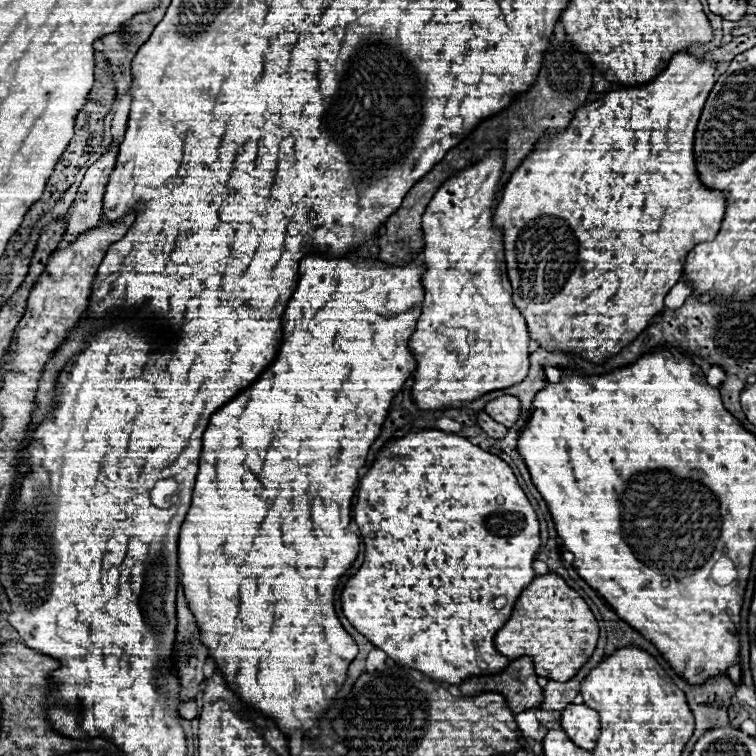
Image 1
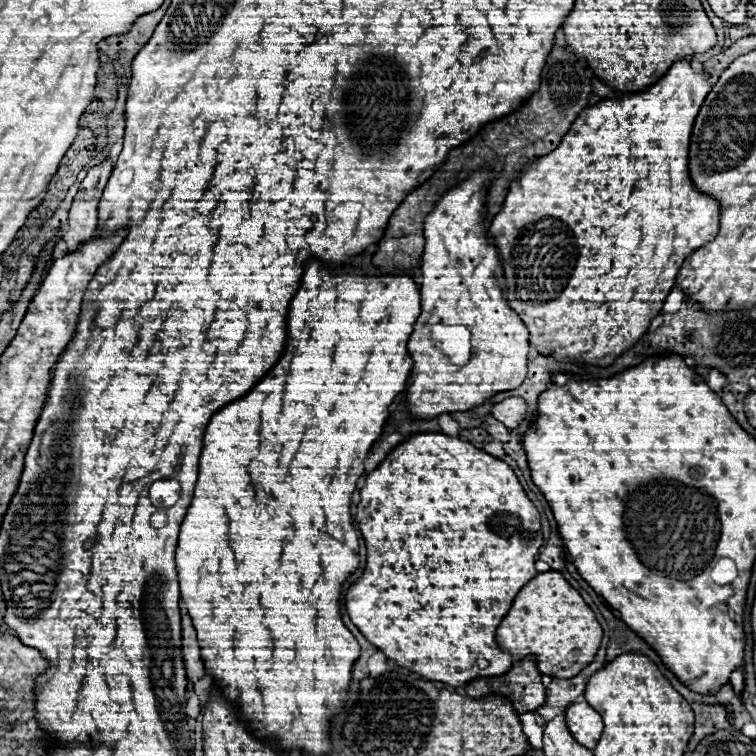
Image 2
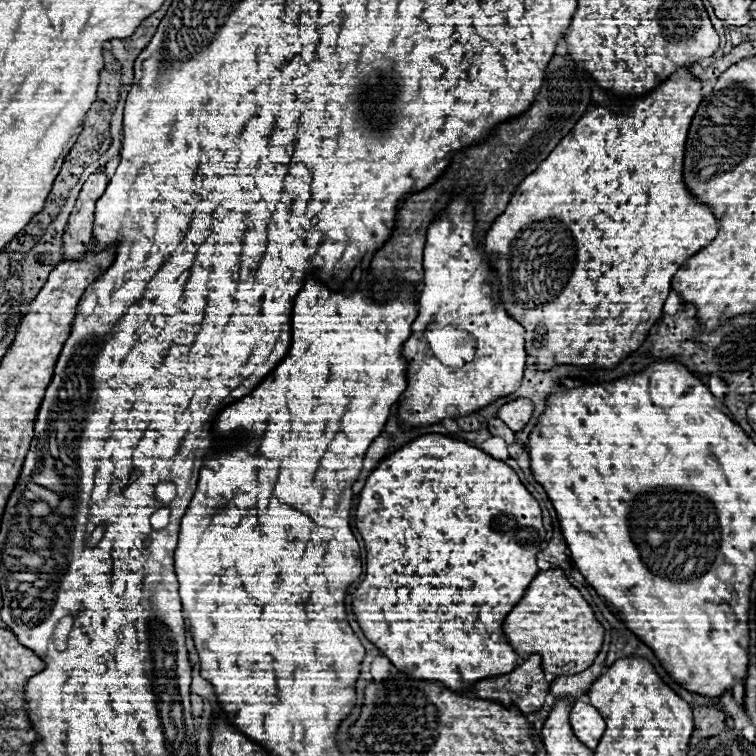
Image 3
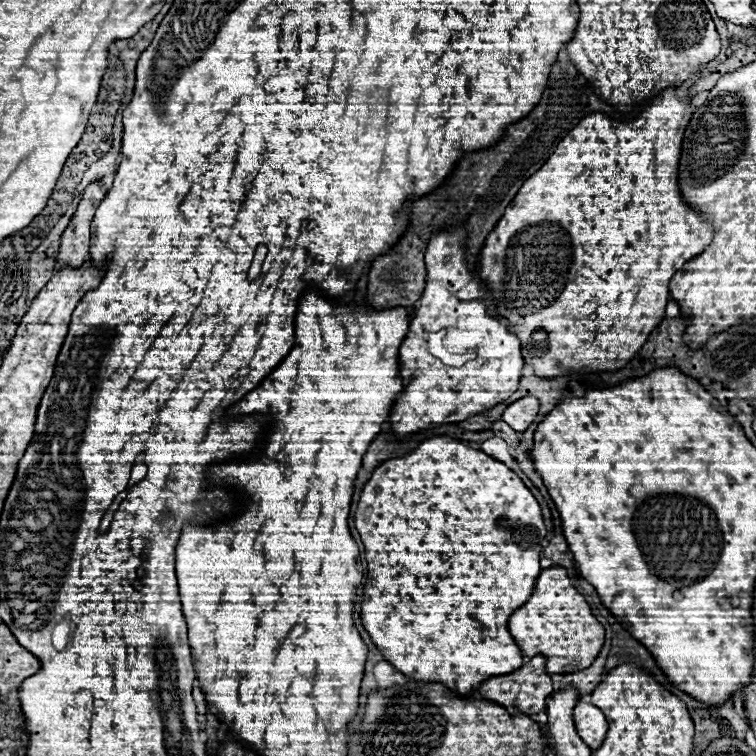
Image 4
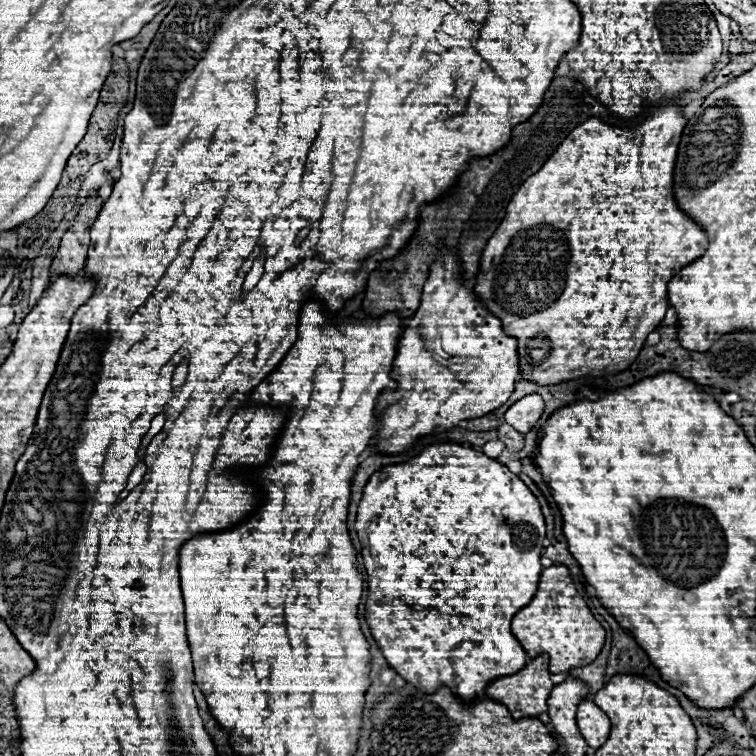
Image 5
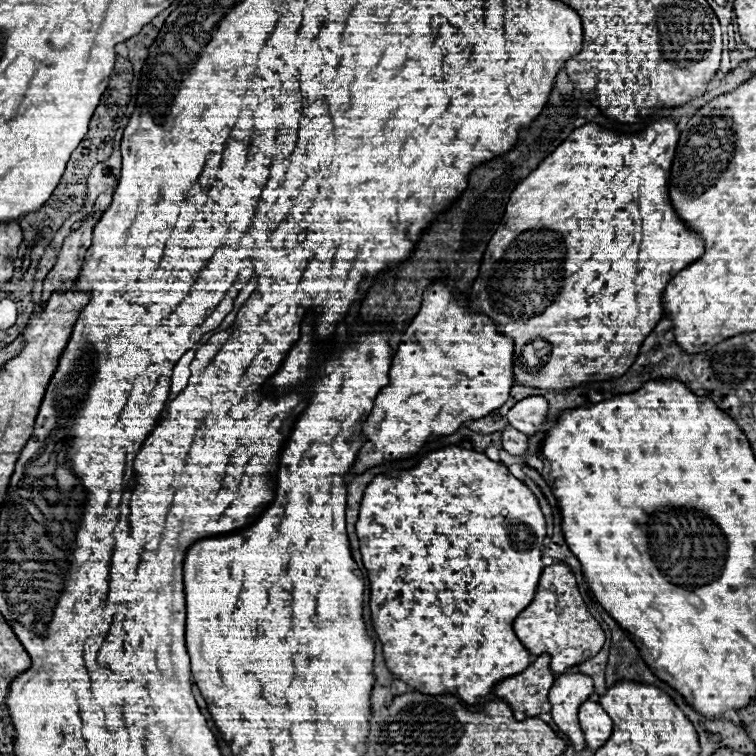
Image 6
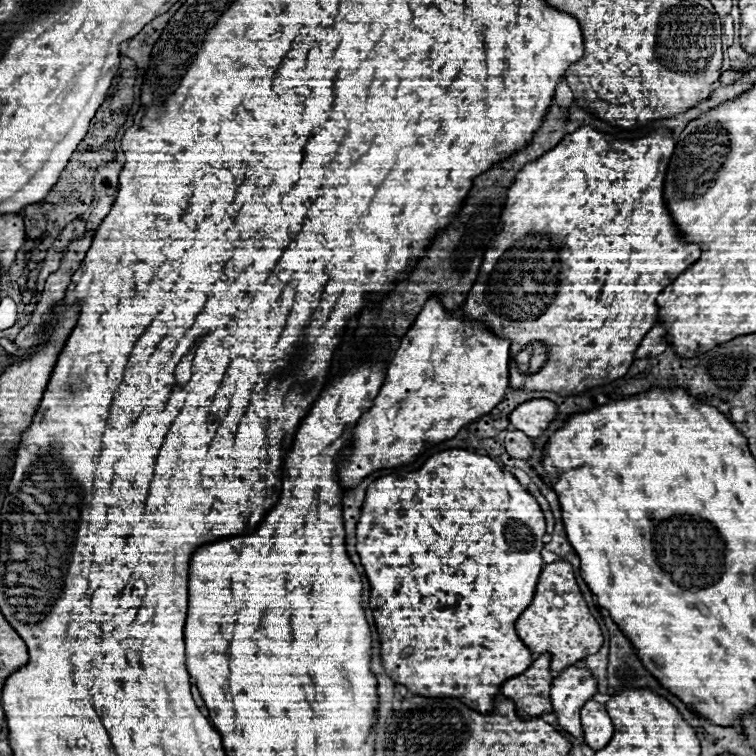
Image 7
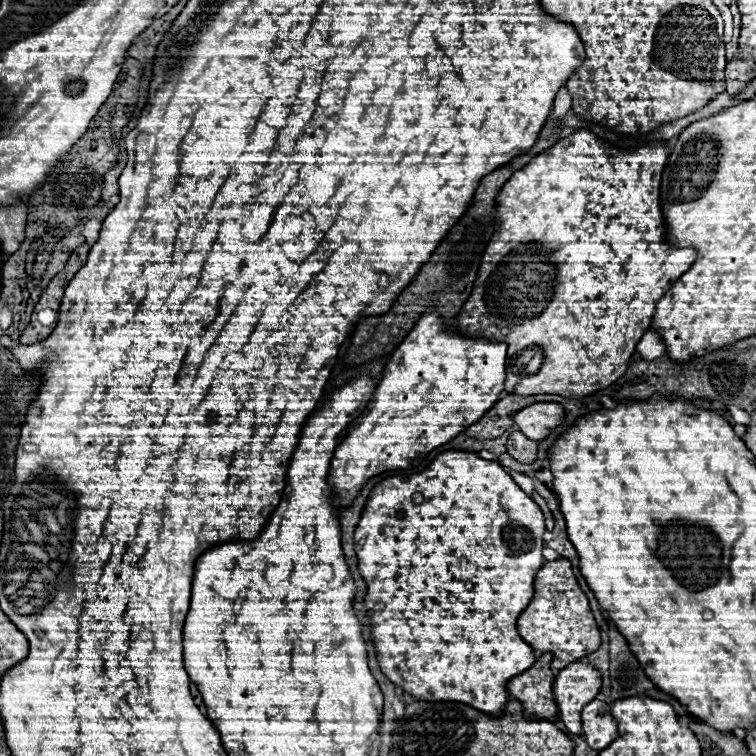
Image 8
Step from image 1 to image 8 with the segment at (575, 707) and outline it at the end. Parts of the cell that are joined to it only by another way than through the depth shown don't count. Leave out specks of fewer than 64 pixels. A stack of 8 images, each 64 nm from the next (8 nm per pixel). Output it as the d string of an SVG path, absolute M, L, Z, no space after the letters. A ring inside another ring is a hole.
M592 700L582 710L582 734L590 748L602 750L618 736L616 720L610 714L610 706L600 700Z

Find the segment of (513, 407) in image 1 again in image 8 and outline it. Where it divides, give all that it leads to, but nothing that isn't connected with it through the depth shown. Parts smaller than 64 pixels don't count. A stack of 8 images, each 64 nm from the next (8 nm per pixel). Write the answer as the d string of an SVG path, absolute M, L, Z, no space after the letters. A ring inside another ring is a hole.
M536 402L516 412L514 424L530 440L544 440L564 418L564 408L556 402Z

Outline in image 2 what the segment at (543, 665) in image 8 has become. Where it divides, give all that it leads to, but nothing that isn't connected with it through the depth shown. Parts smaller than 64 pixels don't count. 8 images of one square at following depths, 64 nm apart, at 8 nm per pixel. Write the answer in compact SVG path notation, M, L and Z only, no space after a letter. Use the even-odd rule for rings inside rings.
M530 654L516 662L506 674L482 676L466 684L466 694L482 698L488 694L504 696L518 714L538 710L546 702L546 688L542 686L542 674L536 668L536 658Z

